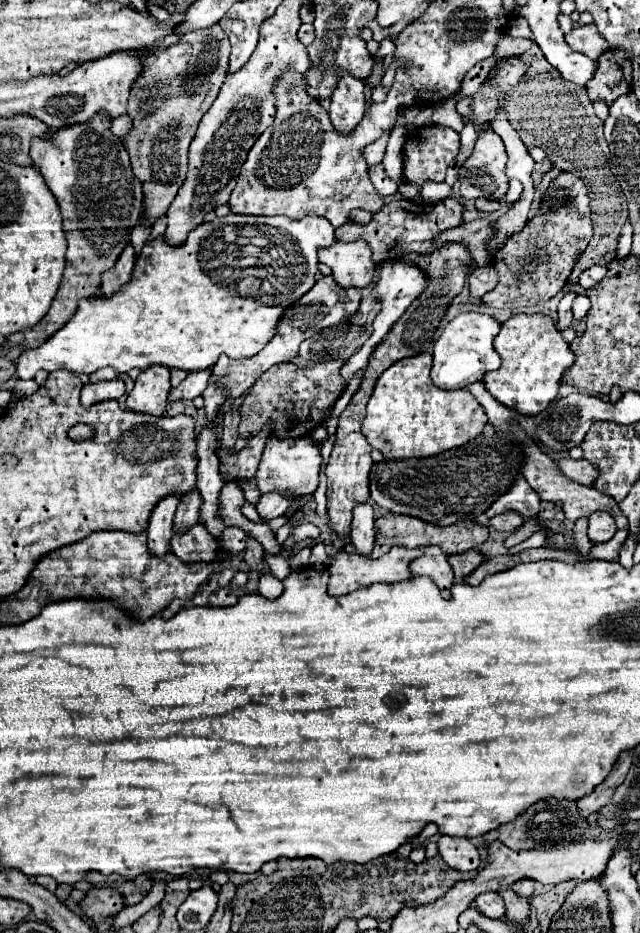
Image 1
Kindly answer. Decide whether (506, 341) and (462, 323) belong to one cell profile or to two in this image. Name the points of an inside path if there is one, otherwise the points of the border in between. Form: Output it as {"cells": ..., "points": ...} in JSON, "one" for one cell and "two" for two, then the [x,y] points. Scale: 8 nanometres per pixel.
{"cells":"two","points":[[483,381],[485,374],[499,369],[502,364],[501,357],[493,346],[493,342],[500,332],[501,325]]}

